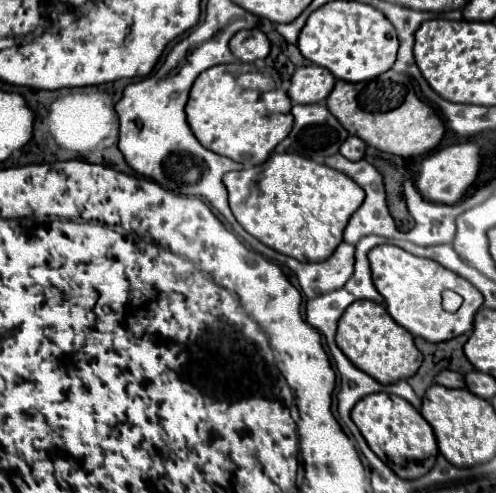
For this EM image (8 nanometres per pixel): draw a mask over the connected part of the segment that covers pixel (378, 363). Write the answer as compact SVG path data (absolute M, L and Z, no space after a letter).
M356 301L344 311L338 321L336 345L360 371L368 373L382 385L412 377L422 363L422 353L416 349L414 337L394 323L388 311L374 301Z

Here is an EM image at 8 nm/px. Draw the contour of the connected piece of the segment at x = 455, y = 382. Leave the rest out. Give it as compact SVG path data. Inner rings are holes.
M442 371L440 375L436 375L436 383L438 385L444 385L444 387L452 387L452 389L464 389L466 383L464 383L464 377L456 371Z

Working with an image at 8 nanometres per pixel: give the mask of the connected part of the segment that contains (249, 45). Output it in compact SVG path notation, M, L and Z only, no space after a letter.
M244 29L230 39L230 51L240 61L252 63L256 59L264 59L270 53L270 41L260 29Z

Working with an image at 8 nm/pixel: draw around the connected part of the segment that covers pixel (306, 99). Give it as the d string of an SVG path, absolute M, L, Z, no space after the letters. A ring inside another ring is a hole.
M318 65L300 67L292 75L292 85L288 89L288 95L294 103L320 103L330 95L334 83L336 77L330 75L324 67Z

